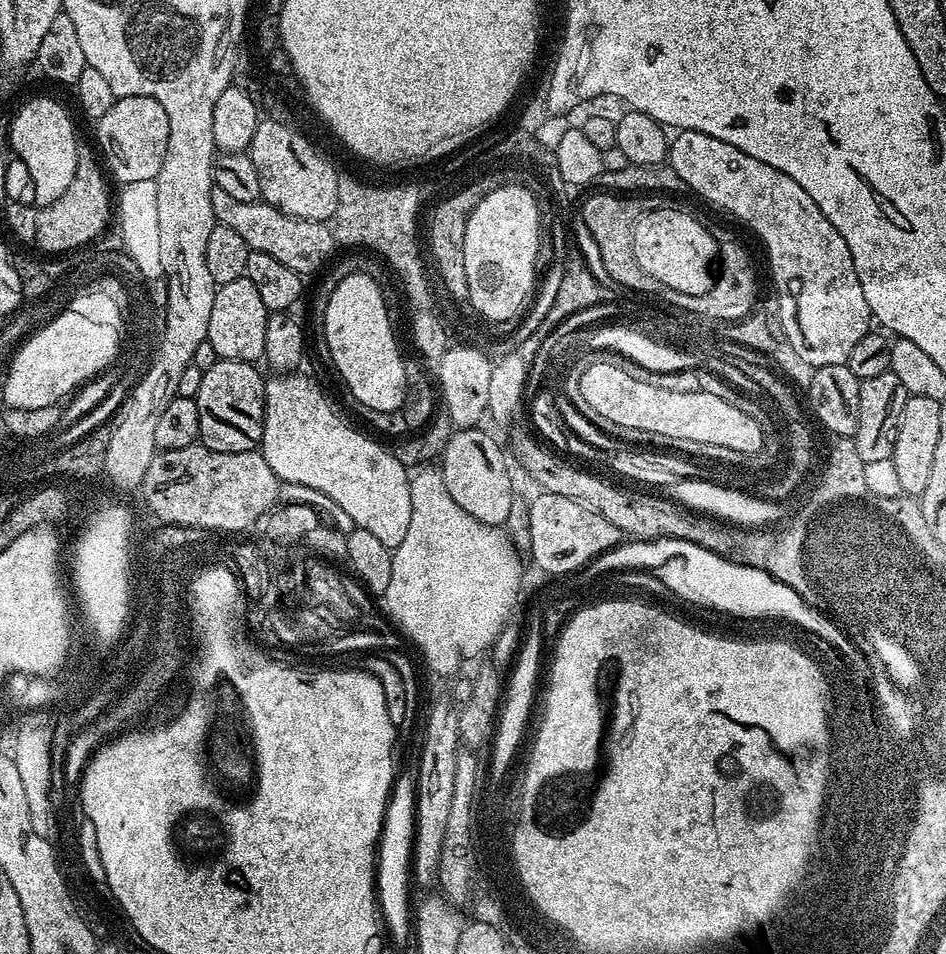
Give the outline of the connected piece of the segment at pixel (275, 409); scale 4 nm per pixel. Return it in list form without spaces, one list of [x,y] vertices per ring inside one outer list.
[[[276,374],[269,379],[264,386],[264,433],[258,445],[259,451],[264,453],[266,462],[270,462],[270,470],[274,470],[274,474],[281,482],[286,484],[297,484],[298,486],[311,486],[314,490],[322,490],[322,494],[326,494],[326,498],[334,498],[334,502],[338,502],[338,506],[342,506],[342,510],[346,510],[346,514],[350,514],[350,518],[354,518],[357,528],[362,530],[370,530],[370,534],[374,534],[374,538],[380,541],[390,549],[396,547],[402,542],[402,538],[406,538],[406,530],[410,527],[410,472],[398,462],[398,458],[392,456],[391,451],[387,447],[383,448],[376,440],[371,440],[368,436],[363,436],[356,428],[351,428],[338,413],[332,409],[330,401],[324,397],[324,392],[311,380],[308,376],[298,376],[299,374]]]

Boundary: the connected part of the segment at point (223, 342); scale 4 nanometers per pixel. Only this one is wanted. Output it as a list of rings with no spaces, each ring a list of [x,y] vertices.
[[[246,275],[234,278],[234,282],[219,285],[214,294],[214,306],[210,309],[208,341],[214,346],[214,354],[222,360],[237,360],[251,364],[265,355],[266,324],[269,310],[262,306],[262,297]]]

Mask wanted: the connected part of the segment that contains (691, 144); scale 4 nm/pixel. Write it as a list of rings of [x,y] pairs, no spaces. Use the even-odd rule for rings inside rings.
[[[677,131],[671,137],[668,145],[667,163],[678,174],[678,178],[682,178],[685,189],[693,188],[702,199],[709,200],[710,203],[717,204],[720,208],[725,208],[730,215],[737,216],[742,223],[749,224],[760,235],[761,242],[768,247],[768,264],[772,267],[772,280],[776,283],[777,294],[780,295],[778,313],[782,318],[782,330],[788,344],[798,350],[798,358],[806,358],[816,369],[822,366],[847,364],[850,353],[854,351],[854,345],[870,331],[874,321],[870,306],[866,306],[866,294],[862,294],[862,282],[858,282],[858,270],[854,270],[854,258],[850,258],[850,246],[846,246],[846,238],[842,238],[842,234],[838,234],[838,230],[834,230],[834,226],[828,221],[826,214],[822,214],[822,210],[818,210],[814,198],[810,198],[810,194],[806,194],[806,190],[802,190],[802,186],[798,186],[798,182],[794,182],[794,178],[782,174],[782,170],[774,170],[774,166],[766,166],[766,162],[758,162],[758,158],[750,158],[750,154],[742,154],[742,150],[738,150],[738,146],[730,146],[730,142],[722,142],[722,138],[710,138],[710,134]]]

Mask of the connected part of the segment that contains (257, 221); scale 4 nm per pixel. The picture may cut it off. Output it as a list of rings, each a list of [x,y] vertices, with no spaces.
[[[217,187],[210,194],[210,206],[214,206],[216,223],[234,230],[251,251],[270,254],[270,258],[290,266],[302,278],[318,271],[331,258],[332,251],[337,251],[334,234],[325,221],[294,218],[263,202],[237,202],[226,190]]]

